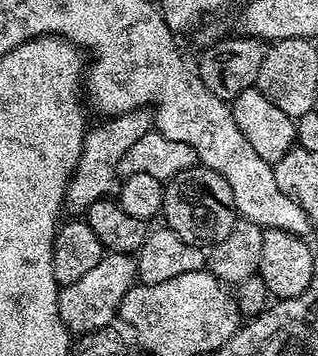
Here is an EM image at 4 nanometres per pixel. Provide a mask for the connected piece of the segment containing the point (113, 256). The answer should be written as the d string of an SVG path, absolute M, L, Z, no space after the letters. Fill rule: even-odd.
M106 252L95 271L87 271L79 283L64 286L58 292L59 311L70 334L80 335L96 329L108 329L118 320L123 297L138 280L137 262L130 254Z

